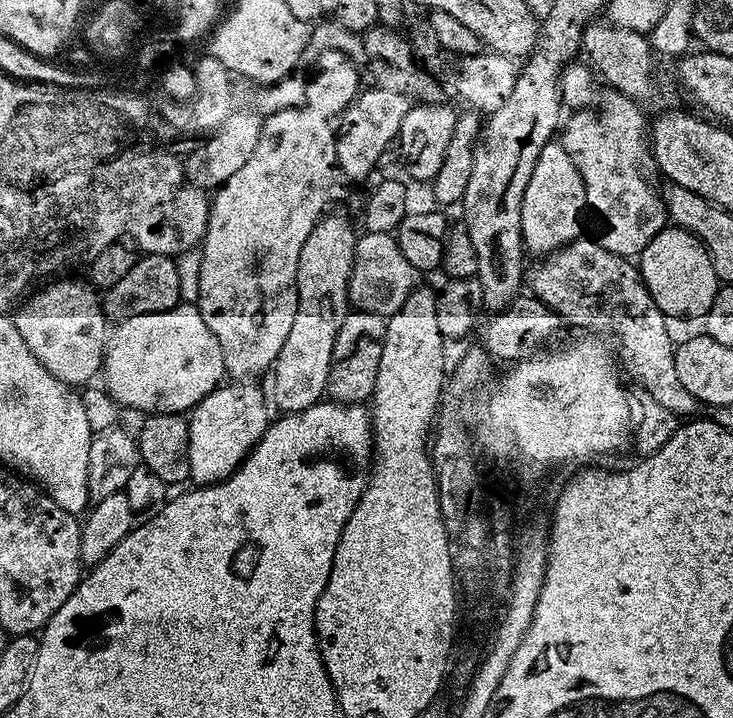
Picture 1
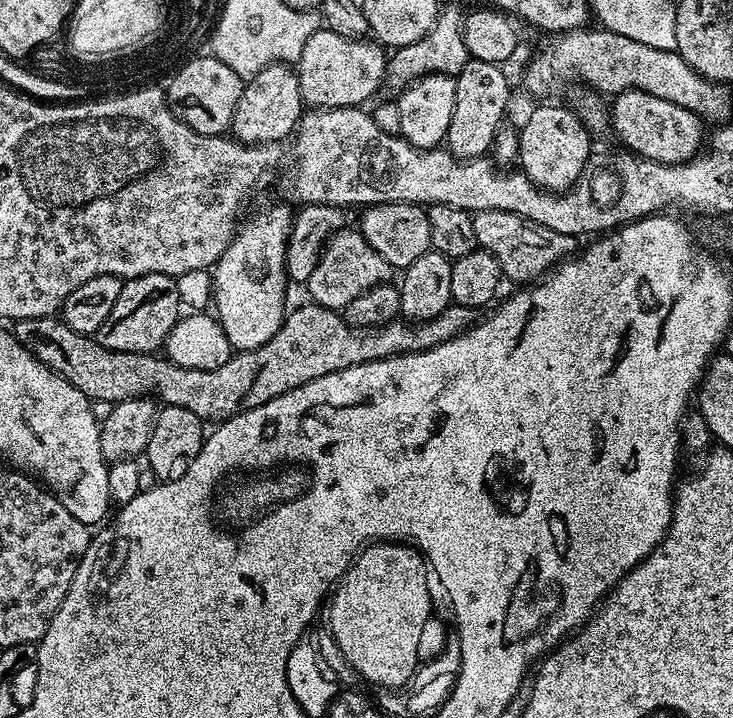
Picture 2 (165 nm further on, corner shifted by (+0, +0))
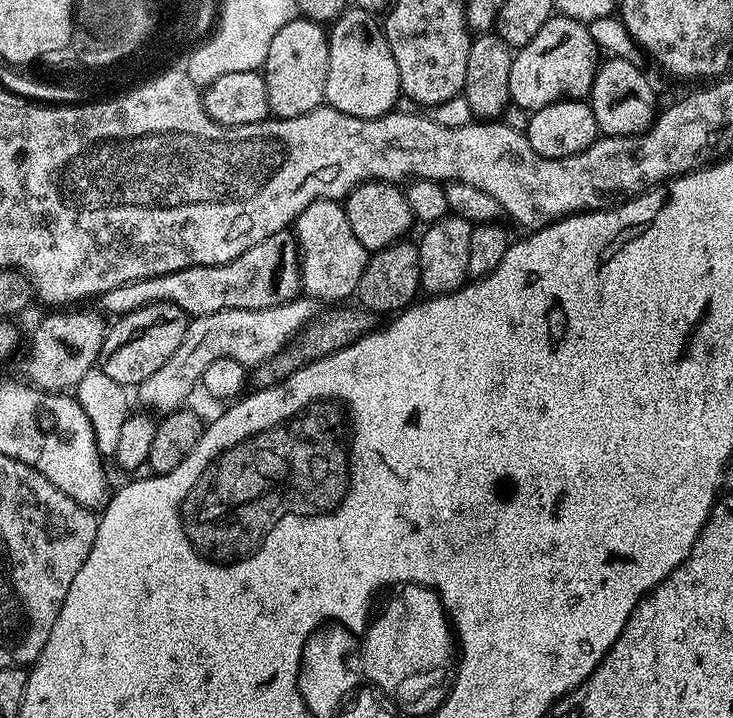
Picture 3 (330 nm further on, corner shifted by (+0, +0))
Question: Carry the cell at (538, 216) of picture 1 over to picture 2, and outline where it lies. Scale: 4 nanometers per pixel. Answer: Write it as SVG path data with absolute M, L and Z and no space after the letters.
M544 102L541 108L536 108L524 120L524 125L518 128L518 157L519 171L525 172L530 178L530 182L534 182L539 188L545 192L561 193L567 192L571 188L577 178L582 174L582 170L586 166L588 157L594 151L592 145L593 137L589 130L581 120L578 119L571 107L564 106L559 108L558 105L552 104L556 102Z

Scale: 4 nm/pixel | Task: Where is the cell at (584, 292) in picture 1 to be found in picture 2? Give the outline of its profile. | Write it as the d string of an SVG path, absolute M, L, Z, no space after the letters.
M510 210L474 212L472 222L477 245L498 258L504 280L513 280L516 286L527 286L541 279L545 273L555 269L557 264L569 259L577 251L577 237L558 234L558 230L550 230L547 226L538 226L538 222L522 218L522 214L510 214Z

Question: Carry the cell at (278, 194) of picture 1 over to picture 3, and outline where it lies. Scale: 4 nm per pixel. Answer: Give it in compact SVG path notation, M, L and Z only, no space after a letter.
M355 6L345 8L327 29L328 65L326 66L327 107L337 108L347 116L377 120L393 111L395 100L401 96L398 62L390 54L383 27L371 12Z

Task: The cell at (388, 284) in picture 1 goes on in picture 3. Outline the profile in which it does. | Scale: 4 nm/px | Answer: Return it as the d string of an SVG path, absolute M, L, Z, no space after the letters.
M315 200L302 210L294 225L296 237L296 251L300 255L300 287L309 297L318 302L344 302L347 296L351 297L358 286L358 278L362 278L362 270L366 270L369 251L354 238L354 230L350 230L350 222L344 213L344 206L338 200Z

